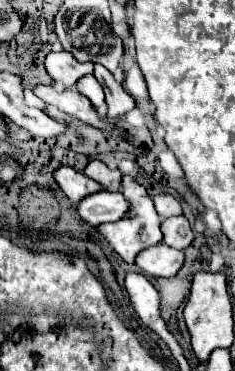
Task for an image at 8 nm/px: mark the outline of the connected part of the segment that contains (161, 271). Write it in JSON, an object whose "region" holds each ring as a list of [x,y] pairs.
{"region":[[[158,244],[154,248],[148,248],[146,252],[140,252],[136,264],[150,276],[170,278],[176,276],[178,270],[184,266],[184,252],[174,250],[166,244]]]}

